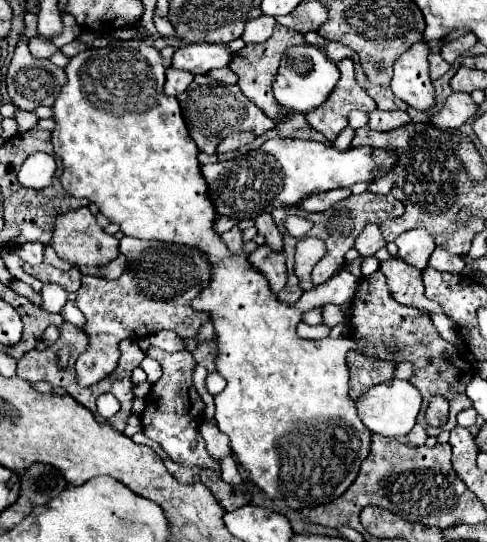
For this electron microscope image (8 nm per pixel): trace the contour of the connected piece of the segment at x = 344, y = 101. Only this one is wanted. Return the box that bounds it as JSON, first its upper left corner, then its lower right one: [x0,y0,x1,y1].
[304,58,376,140]

